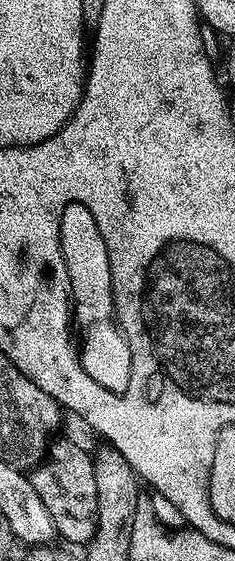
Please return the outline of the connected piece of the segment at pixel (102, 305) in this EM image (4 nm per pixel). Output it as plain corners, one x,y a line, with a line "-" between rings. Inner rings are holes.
71,203
63,211
61,220
61,246
67,260
67,276
71,282
73,323
77,335
83,338
83,351
78,352
85,373
105,389
118,395
126,391
131,380
131,354
129,341
123,335
115,310
113,281
109,265
109,249
101,229
93,221
93,213
85,205

